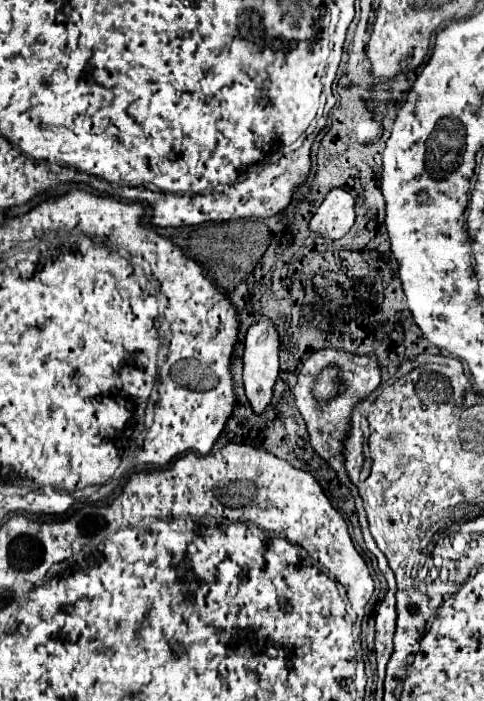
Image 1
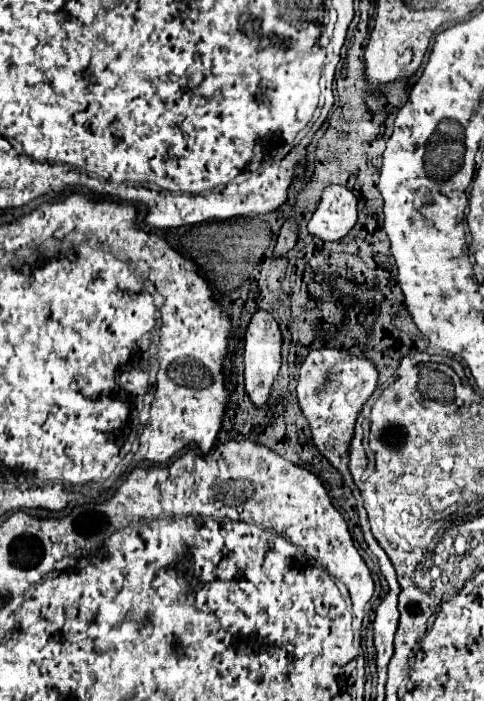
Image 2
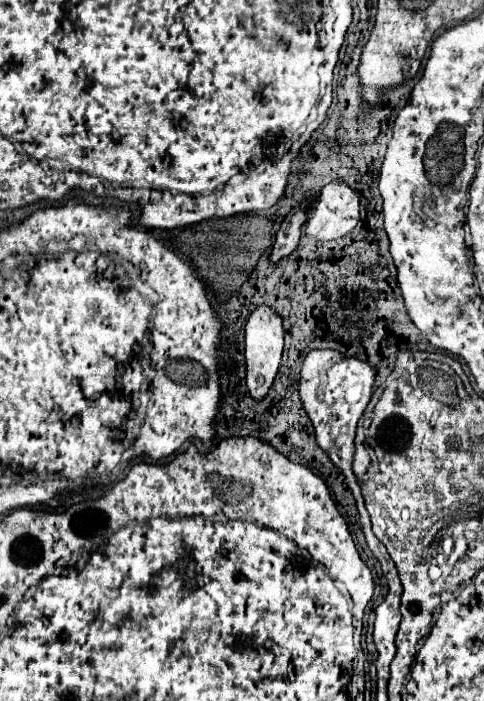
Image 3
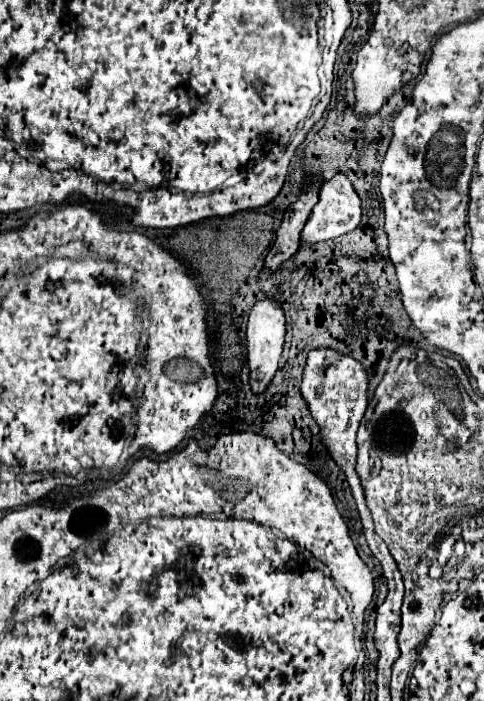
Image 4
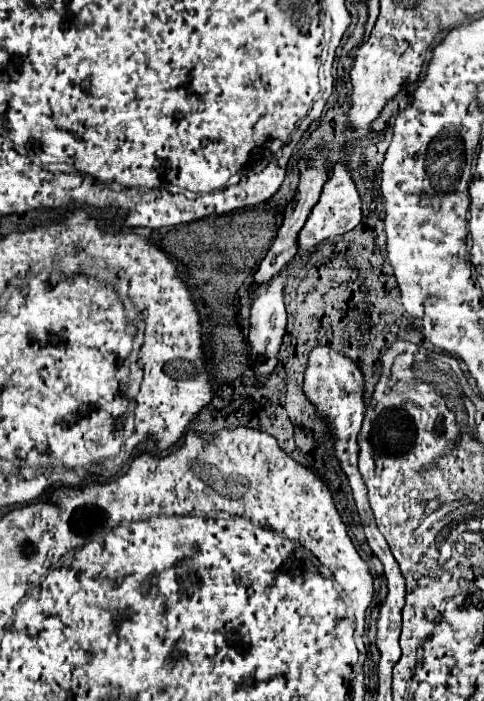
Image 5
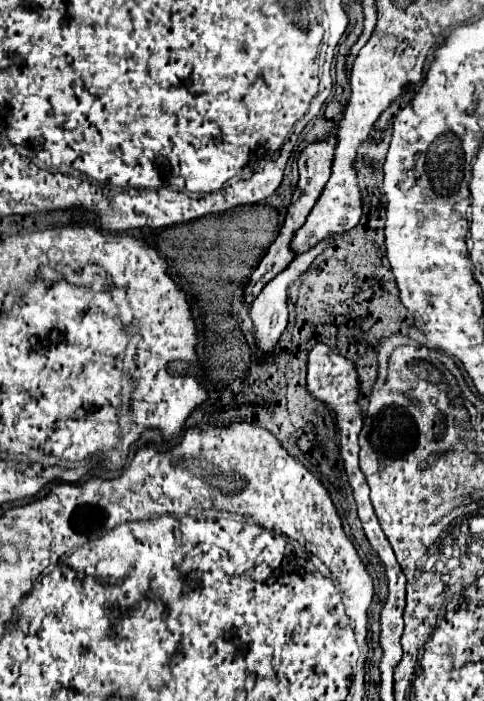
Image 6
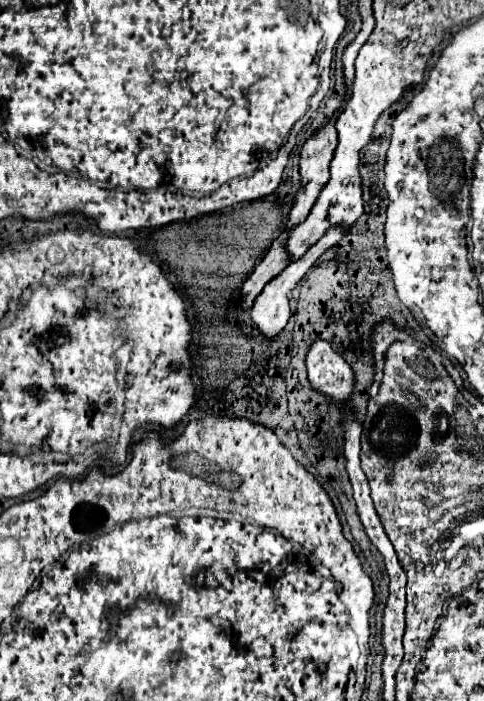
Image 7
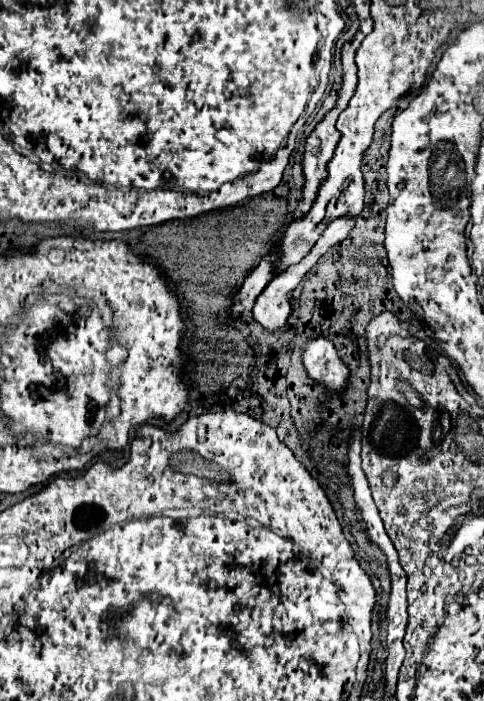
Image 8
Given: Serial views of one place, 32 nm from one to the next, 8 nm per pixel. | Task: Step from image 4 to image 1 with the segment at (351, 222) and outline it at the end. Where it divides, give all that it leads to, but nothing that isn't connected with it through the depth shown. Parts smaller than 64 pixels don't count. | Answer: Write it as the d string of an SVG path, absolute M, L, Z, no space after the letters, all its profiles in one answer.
M332 188L310 220L310 230L328 240L342 238L356 222L354 198L344 188Z

